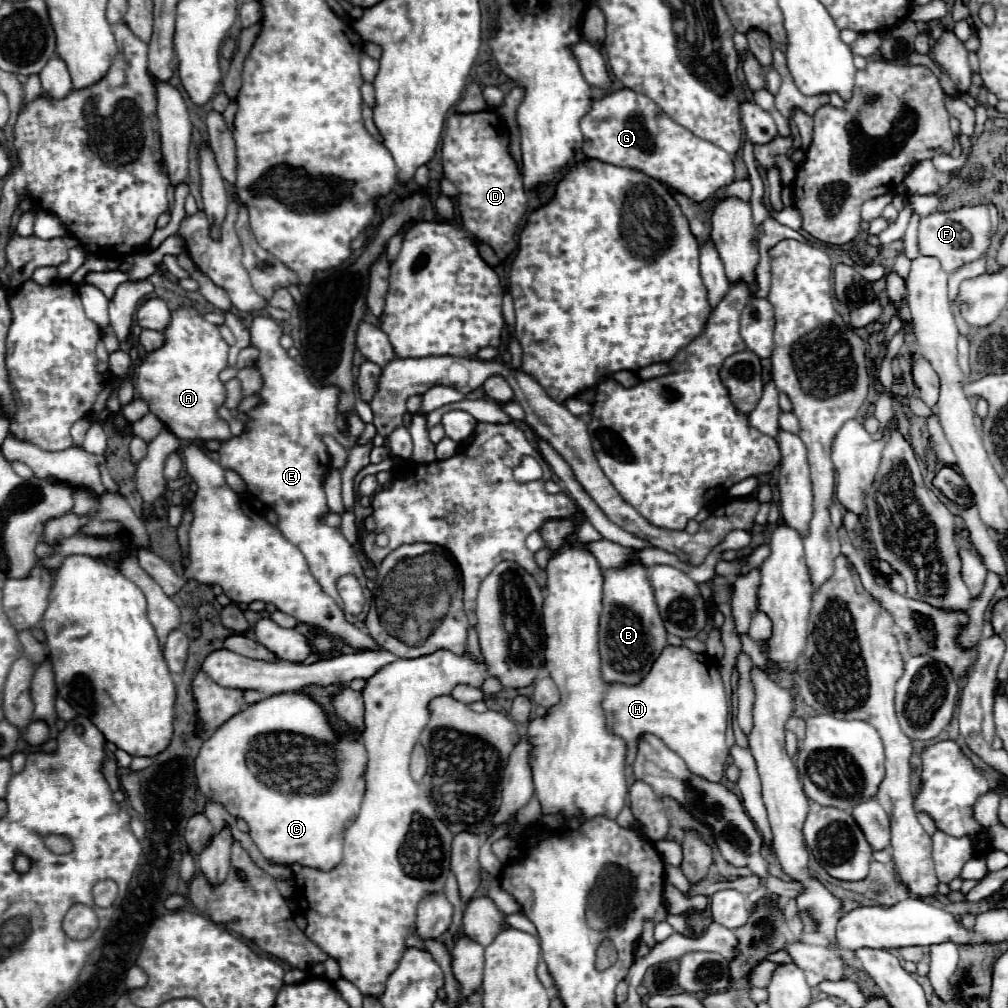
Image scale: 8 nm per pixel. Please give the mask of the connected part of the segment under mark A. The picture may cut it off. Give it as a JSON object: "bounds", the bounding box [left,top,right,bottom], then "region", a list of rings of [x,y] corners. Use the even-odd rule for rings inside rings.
{"bounds":[135,307,231,441],"region":[[[181,307],[171,313],[171,323],[165,329],[167,345],[149,353],[135,373],[135,387],[149,409],[171,429],[173,435],[187,441],[227,441],[231,439],[229,425],[217,415],[217,407],[225,401],[225,387],[219,381],[219,371],[227,367],[229,345],[219,329],[201,319],[195,309]]]}

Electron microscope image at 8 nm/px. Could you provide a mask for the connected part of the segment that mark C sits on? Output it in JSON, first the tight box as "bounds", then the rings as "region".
{"bounds":[195,693,367,871],"region":[[[279,693],[249,705],[207,737],[195,759],[195,777],[199,789],[211,801],[221,803],[231,815],[245,819],[251,839],[267,861],[277,865],[301,863],[327,871],[343,859],[343,833],[359,813],[365,793],[365,767],[367,751],[363,743],[349,735],[337,737],[317,703],[303,693]]]}

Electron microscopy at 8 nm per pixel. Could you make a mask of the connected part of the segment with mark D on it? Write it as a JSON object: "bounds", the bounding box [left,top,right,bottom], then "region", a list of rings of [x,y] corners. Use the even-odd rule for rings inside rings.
{"bounds":[441,111,527,259],"region":[[[479,111],[479,113],[451,113],[445,123],[443,147],[441,147],[441,163],[445,177],[457,185],[459,197],[457,205],[461,211],[461,219],[465,229],[477,237],[479,241],[487,243],[499,259],[505,259],[515,249],[515,231],[519,221],[527,211],[527,193],[523,189],[523,177],[509,153],[509,133],[505,121],[495,111]]]}

